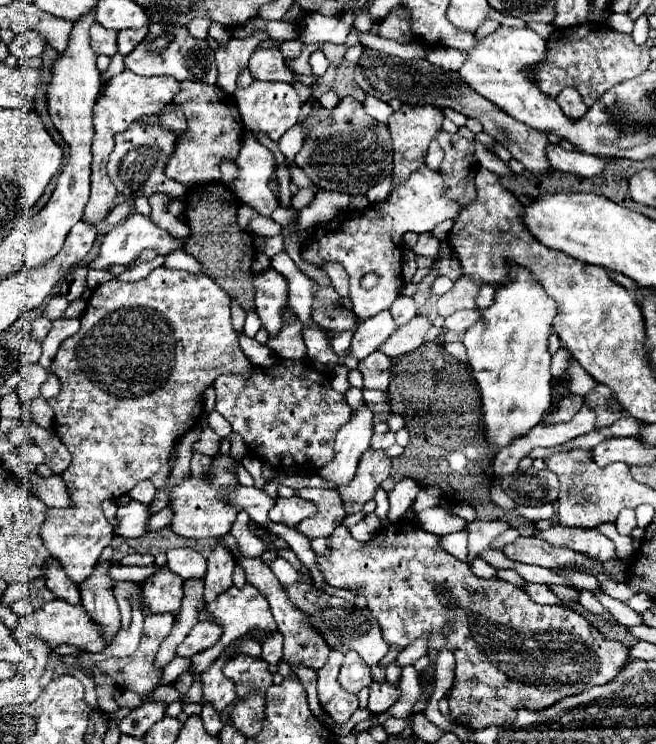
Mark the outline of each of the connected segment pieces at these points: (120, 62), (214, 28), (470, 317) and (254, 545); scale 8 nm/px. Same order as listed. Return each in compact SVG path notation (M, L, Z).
M117 53L111 58L111 63L108 69L103 72L103 79L110 79L113 76L116 76L125 70L124 66L124 57Z
M211 23L211 27L209 27L209 35L217 41L217 43L227 43L229 39L231 39L231 33L229 33L229 29L227 27L223 27L223 25L219 25L219 23Z
M477 309L473 311L457 311L449 317L445 317L443 327L451 329L451 331L467 331L473 323L477 321Z
M246 511L238 512L235 525L231 527L229 533L235 537L235 541L239 545L239 553L243 557L261 557L261 553L267 549L267 545L259 537L255 537L247 531L249 521L250 517Z

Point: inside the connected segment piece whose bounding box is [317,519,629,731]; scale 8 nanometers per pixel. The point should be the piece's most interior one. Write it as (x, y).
(511, 652)

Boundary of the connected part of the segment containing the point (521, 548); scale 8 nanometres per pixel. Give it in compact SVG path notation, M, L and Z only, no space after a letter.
M519 537L515 543L505 545L503 553L509 559L521 563L533 563L541 567L565 567L565 565L579 565L587 571L601 567L601 563L589 555L581 555L579 551L571 551L569 547L555 547L543 539L535 537Z

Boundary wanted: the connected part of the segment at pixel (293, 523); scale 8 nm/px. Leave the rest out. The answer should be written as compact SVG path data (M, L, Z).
M293 495L289 499L279 497L277 503L275 503L275 507L269 511L269 519L273 523L283 523L283 525L287 525L291 529L297 529L297 525L303 519L307 519L307 517L311 517L315 513L317 513L315 503L305 501L305 499L297 497L297 495Z

